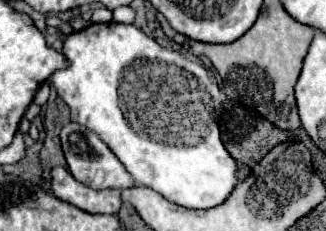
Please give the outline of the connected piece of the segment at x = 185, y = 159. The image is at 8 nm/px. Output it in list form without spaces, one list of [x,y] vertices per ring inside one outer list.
[[[114,21],[92,23],[78,33],[70,33],[62,53],[68,57],[70,67],[54,71],[46,83],[52,85],[70,107],[72,121],[94,131],[112,149],[136,185],[156,189],[168,201],[188,209],[210,209],[228,197],[238,181],[236,161],[220,141],[214,105],[220,89],[208,77],[204,65],[158,45],[136,25]]]

